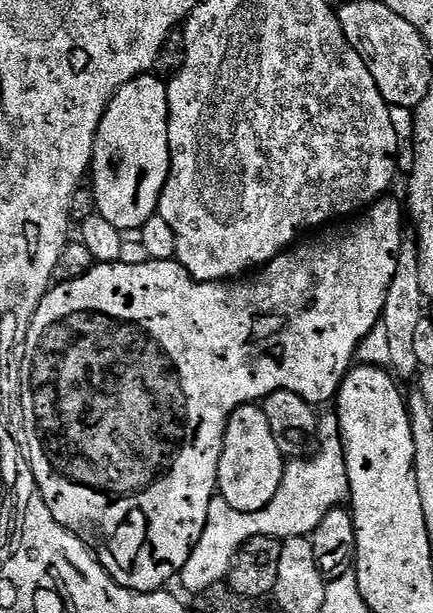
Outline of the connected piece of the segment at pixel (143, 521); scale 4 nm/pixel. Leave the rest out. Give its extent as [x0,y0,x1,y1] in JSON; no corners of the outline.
[18,196,406,594]

